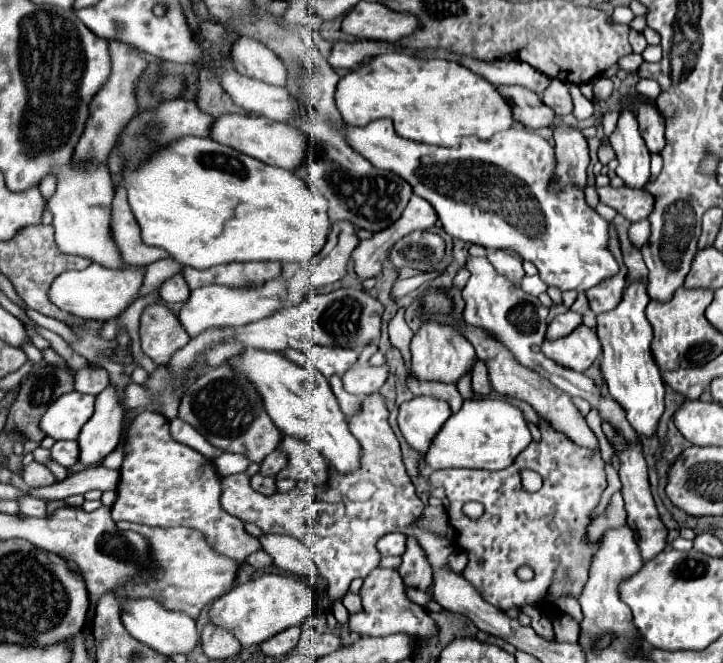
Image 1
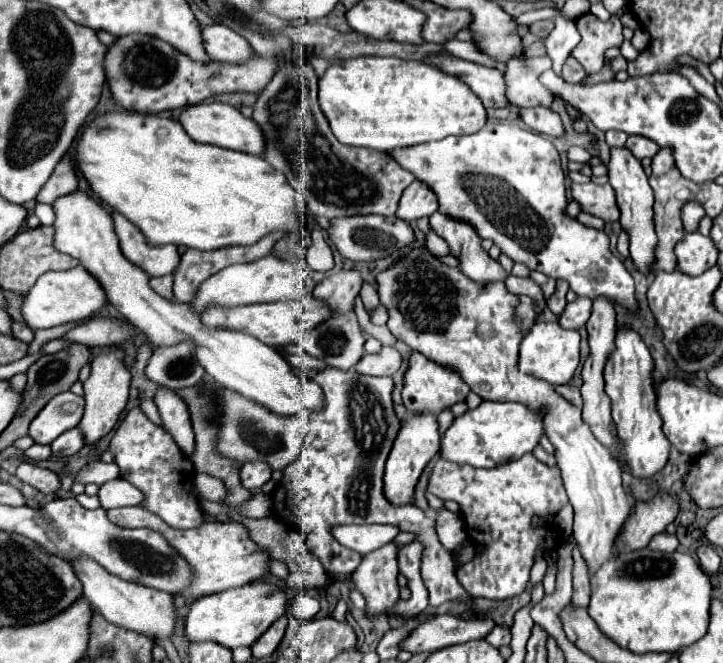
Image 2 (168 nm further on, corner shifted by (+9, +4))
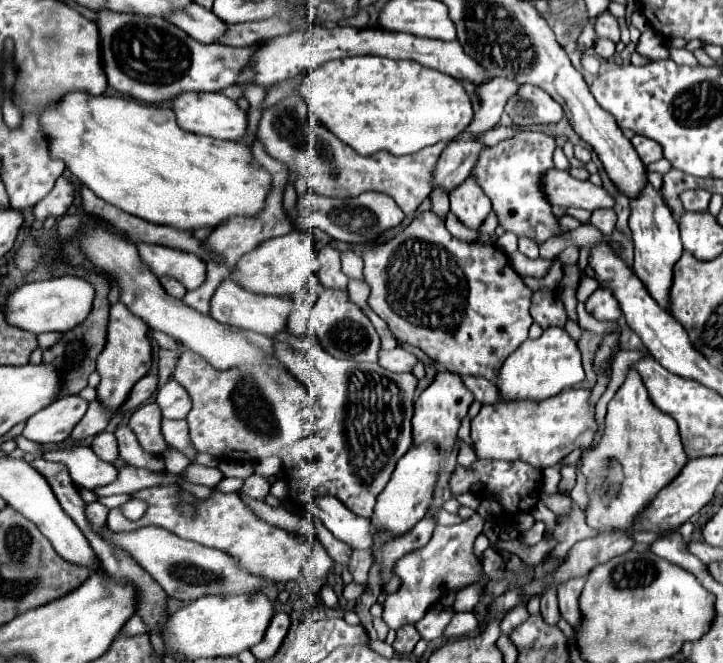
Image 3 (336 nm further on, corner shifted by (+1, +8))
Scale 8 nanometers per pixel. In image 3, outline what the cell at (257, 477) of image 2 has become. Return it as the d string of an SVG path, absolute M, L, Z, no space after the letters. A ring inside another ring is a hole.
M252 473L246 481L244 481L244 487L242 491L248 495L248 497L256 497L256 499L264 499L270 491L270 483L266 477L258 475L258 473Z

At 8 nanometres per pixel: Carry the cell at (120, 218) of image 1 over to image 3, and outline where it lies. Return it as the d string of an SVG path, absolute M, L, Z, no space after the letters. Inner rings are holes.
M136 243L136 249L158 277L174 277L186 289L196 289L196 285L204 281L204 261L200 261L200 257L194 253L152 243Z

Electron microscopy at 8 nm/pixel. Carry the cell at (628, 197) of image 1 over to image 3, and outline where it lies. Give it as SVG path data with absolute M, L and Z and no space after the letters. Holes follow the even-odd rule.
M550 169L544 191L548 193L548 201L552 205L562 207L580 207L588 211L596 209L614 209L614 197L604 189L590 181L580 181L572 177L568 171Z

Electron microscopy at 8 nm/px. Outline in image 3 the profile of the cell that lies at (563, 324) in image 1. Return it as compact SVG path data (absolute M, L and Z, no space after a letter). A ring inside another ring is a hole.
M596 289L586 301L586 311L598 321L616 321L622 313L608 289Z

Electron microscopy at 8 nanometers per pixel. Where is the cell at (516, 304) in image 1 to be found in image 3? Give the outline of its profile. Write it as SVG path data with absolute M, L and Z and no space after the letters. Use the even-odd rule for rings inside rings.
M466 179L450 193L450 211L468 229L478 229L486 221L492 207L484 191L476 185L476 181Z

